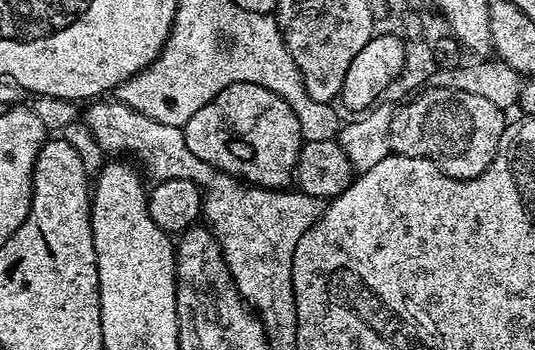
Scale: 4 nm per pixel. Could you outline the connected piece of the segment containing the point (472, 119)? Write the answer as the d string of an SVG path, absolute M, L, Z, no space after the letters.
M428 87L421 97L409 105L397 108L392 115L392 153L402 157L425 157L444 172L447 177L469 181L486 171L498 151L498 139L506 124L505 110L498 108L482 95L470 95L461 89L438 89Z

